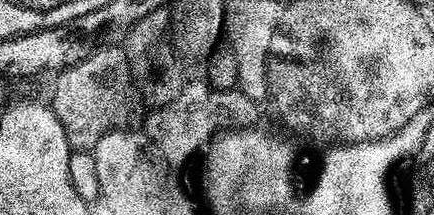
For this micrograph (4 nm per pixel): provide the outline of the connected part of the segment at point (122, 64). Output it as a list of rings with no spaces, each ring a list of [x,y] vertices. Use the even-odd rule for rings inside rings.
[[[122,46],[99,47],[93,53],[89,53],[89,57],[77,61],[77,65],[63,68],[54,76],[54,79],[55,84],[51,87],[49,106],[57,121],[61,123],[61,129],[65,131],[65,137],[72,148],[94,148],[95,143],[101,141],[101,137],[105,137],[105,133],[124,130],[128,124],[135,129],[142,128],[145,118],[143,94],[139,92],[136,72]]]

